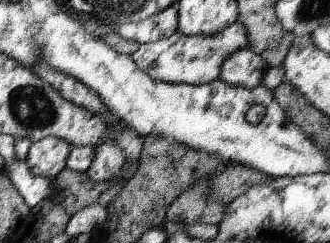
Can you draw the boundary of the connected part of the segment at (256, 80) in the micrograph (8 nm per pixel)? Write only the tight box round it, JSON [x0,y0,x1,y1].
[220,48,269,89]

